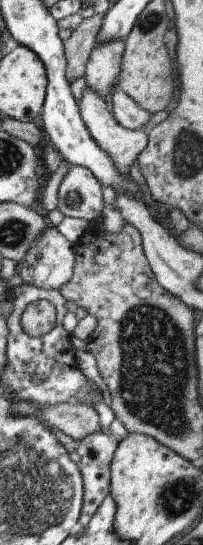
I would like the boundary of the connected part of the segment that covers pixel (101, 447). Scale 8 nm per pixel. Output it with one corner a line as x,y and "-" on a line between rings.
97,431
75,442
79,455
76,468
82,477
82,506
78,526
87,525
109,491
110,461
118,440

